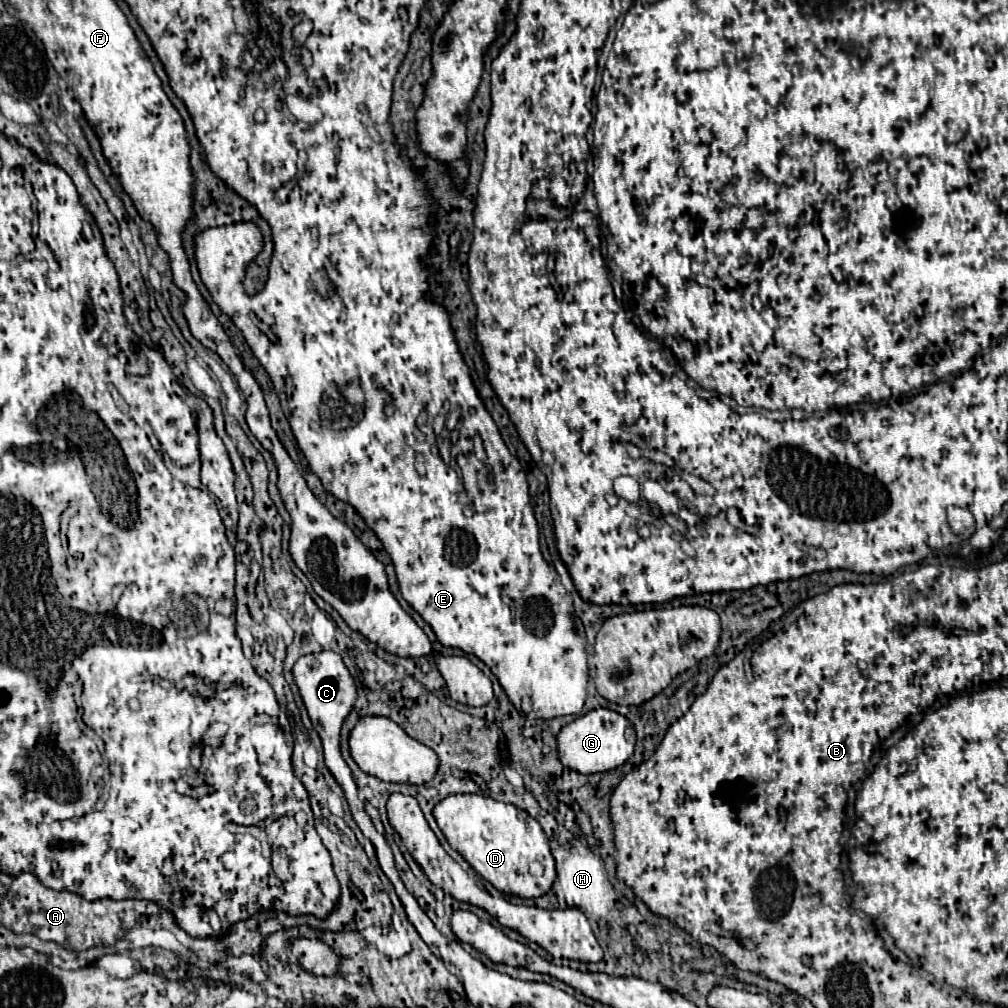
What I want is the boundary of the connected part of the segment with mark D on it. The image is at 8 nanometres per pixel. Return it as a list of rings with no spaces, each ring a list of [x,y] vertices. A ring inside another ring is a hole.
[[[450,795],[434,807],[434,817],[450,847],[456,849],[472,869],[482,879],[490,881],[500,893],[536,899],[550,891],[556,879],[554,859],[540,823],[528,813],[484,795]],[[534,861],[544,865],[544,875],[530,875],[528,867]]]

